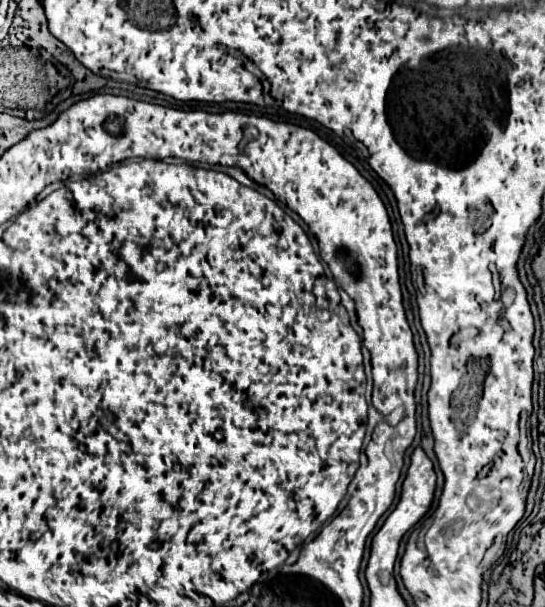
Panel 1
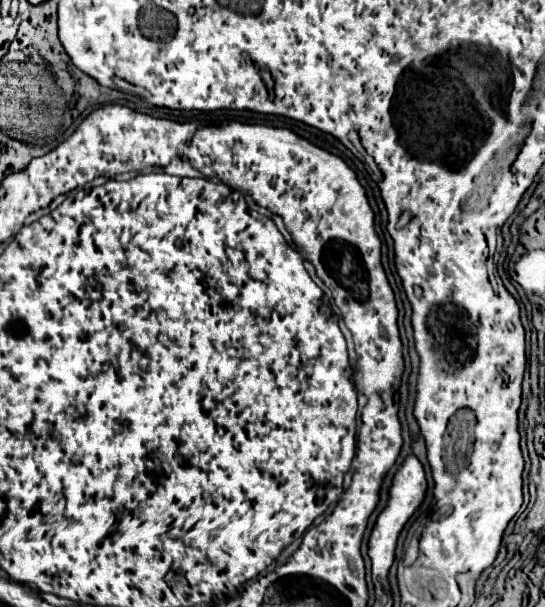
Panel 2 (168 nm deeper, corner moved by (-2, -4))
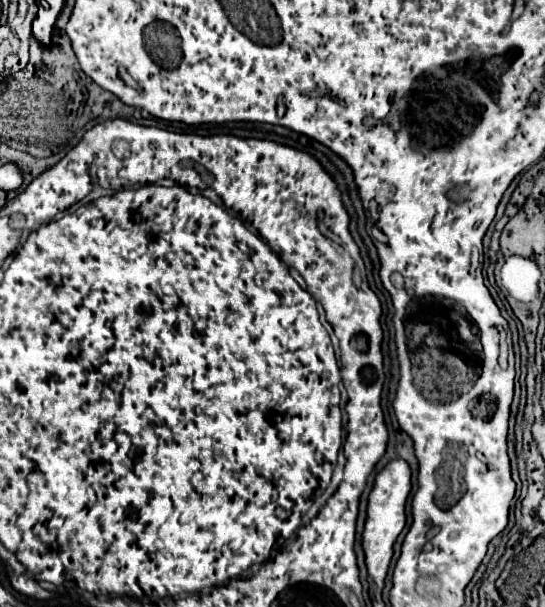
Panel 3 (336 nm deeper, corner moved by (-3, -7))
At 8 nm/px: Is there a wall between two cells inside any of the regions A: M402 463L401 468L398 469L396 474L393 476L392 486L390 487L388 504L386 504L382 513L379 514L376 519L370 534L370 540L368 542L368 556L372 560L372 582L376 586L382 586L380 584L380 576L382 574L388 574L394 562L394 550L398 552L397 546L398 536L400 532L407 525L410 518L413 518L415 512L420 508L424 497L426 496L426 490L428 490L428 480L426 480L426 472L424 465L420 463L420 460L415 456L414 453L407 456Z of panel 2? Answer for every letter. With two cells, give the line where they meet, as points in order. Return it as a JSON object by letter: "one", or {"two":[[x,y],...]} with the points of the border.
{"A":"one"}

